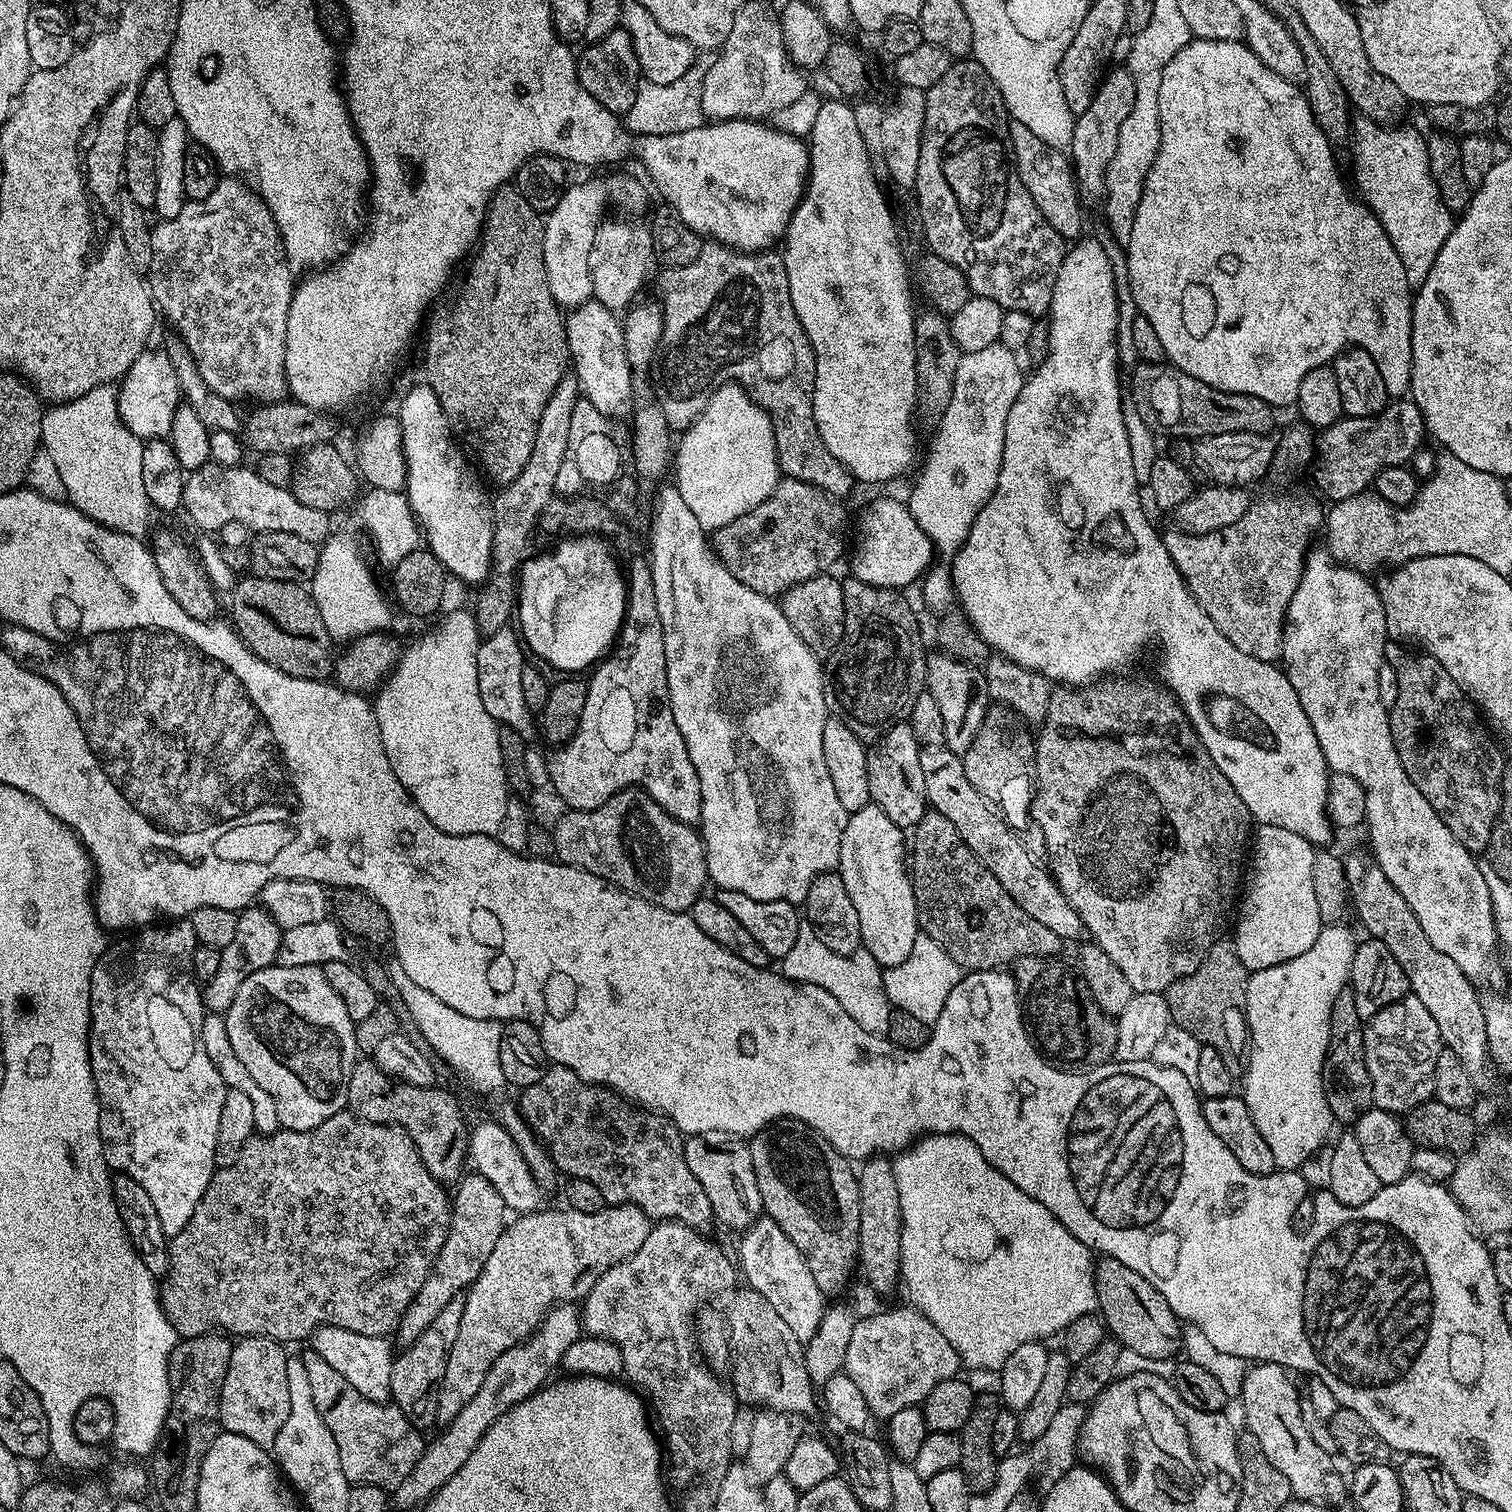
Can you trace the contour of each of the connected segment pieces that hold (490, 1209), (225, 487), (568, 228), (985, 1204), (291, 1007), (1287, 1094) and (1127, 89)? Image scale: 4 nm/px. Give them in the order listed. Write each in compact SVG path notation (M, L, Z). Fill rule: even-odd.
M479 1174L465 1175L455 1185L452 1201L452 1217L446 1234L446 1242L442 1242L442 1250L426 1278L422 1282L422 1290L410 1302L406 1314L402 1314L400 1324L394 1333L397 1345L407 1346L422 1338L422 1330L438 1318L438 1310L450 1302L450 1298L461 1295L482 1274L482 1266L490 1259L498 1238L506 1227L506 1207L502 1196L487 1178ZM468 1176L468 1177L467 1177ZM456 1191L456 1192L455 1192ZM397 1340L397 1341L396 1341Z
M209 462L185 479L182 508L183 511L188 511L189 518L202 531L216 534L230 522L242 522L256 534L261 532L298 534L298 538L306 538L306 542L317 546L323 545L329 539L329 513L314 510L311 506L298 502L291 488L273 486L251 467L246 467Z
M604 176L601 180L588 180L585 184L573 183L562 194L562 202L547 213L544 220L544 261L550 294L561 309L573 310L593 299L588 273L590 246L594 246L594 236L605 219L608 203L617 204L624 214L640 212L648 204L649 189L645 188L632 176Z
M928 1134L903 1149L892 1160L894 1177L898 1182L898 1199L901 1206L901 1252L900 1275L902 1288L908 1291L911 1307L917 1308L922 1315L930 1318L938 1330L950 1341L950 1346L960 1355L961 1361L972 1368L992 1368L999 1370L1018 1350L1018 1346L1026 1346L1026 1342L1044 1342L1047 1336L1063 1333L1066 1326L1076 1318L1076 1308L1089 1308L1092 1313L1097 1311L1096 1302L1096 1269L1090 1266L1090 1252L1076 1252L1076 1240L1070 1233L1065 1232L1061 1224L1042 1206L1042 1202L1034 1202L1030 1194L1018 1190L1006 1174L1002 1174L978 1150L978 1146L969 1136L950 1134Z
M275 963L271 968L263 968L246 978L242 982L242 987L238 989L238 994L234 994L234 1002L230 1002L230 1010L223 1013L226 1022L226 1034L230 1034L230 1042L234 1046L234 1051L238 1053L238 1058L245 1064L246 1071L274 1098L274 1107L278 1110L281 1129L289 1128L305 1132L330 1118L334 1114L345 1111L348 1108L348 1087L350 1086L350 1074L358 1059L358 1049L356 1047L356 1026L346 1014L346 1005L342 1003L342 998L338 998L338 993L334 991L334 986L326 982L326 974L321 966L282 966Z
M1343 923L1321 927L1318 942L1314 942L1306 954L1298 954L1298 958L1290 958L1290 962L1258 970L1248 978L1245 1011L1250 1051L1247 1071L1242 1077L1242 1095L1250 1110L1250 1118L1254 1118L1254 1126L1258 1126L1258 1134L1262 1134L1266 1146L1270 1146L1274 1162L1280 1170L1303 1169L1303 1164L1323 1146L1324 1139L1333 1135L1334 1121L1330 1106L1326 1106L1322 1066L1330 1042L1330 1014L1334 998L1349 987L1348 975L1358 943L1357 937L1352 937L1351 930L1344 927Z
M1116 66L1109 76L1101 79L1094 102L1090 102L1086 114L1075 117L1072 126L1072 146L1070 149L1071 166L1079 194L1085 201L1103 201L1104 175L1110 158L1114 156L1114 146L1118 142L1118 130L1126 120L1126 114L1134 106L1134 78L1129 74L1127 67Z

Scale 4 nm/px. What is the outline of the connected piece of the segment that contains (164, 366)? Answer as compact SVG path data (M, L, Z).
M155 346L144 351L119 381L116 396L120 417L130 434L145 442L167 437L172 431L174 414L182 402L178 374L174 374L167 351L160 349L159 352Z

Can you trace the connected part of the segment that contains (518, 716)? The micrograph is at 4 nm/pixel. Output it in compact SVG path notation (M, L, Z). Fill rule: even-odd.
M507 626L496 633L485 635L480 641L478 658L478 690L482 698L482 706L486 706L486 714L490 714L497 725L512 728L525 738L537 735L538 728L532 725L534 713L528 708L526 698L522 698L522 674L526 667L525 649L517 629Z

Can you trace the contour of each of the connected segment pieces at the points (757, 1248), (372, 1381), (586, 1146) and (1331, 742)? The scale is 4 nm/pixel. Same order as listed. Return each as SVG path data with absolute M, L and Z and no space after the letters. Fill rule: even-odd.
M762 1214L753 1224L743 1229L740 1240L738 1268L748 1279L747 1287L757 1292L790 1326L794 1338L807 1342L814 1338L826 1311L826 1293L814 1282L814 1274L798 1246L786 1238L786 1230L778 1226L767 1214Z
M322 1324L310 1337L311 1351L317 1352L333 1370L338 1370L354 1390L358 1390L364 1398L387 1401L391 1397L390 1370L394 1359L393 1345L387 1336L374 1334L354 1334L354 1330L346 1330L340 1326Z
M545 1068L542 1078L519 1095L520 1115L532 1127L537 1140L548 1149L552 1163L565 1177L577 1176L586 1178L586 1182L594 1182L594 1186L602 1190L605 1205L636 1204L653 1222L677 1220L697 1230L707 1229L707 1224L713 1223L710 1198L706 1198L702 1182L698 1182L698 1178L690 1174L690 1166L686 1166L685 1133L669 1116L647 1108L635 1108L627 1100L613 1099L608 1092L598 1094L577 1083L574 1075L564 1068L556 1068L555 1071Z
M1320 546L1320 549L1309 551L1307 560L1304 561L1304 573L1298 582L1298 590L1294 590L1294 598L1290 598L1288 609L1284 615L1284 655L1282 657L1282 667L1286 675L1290 678L1290 686L1294 686L1294 694L1298 694L1298 702L1302 710L1306 710L1306 718L1310 718L1310 726L1314 726L1314 734L1318 734L1318 746L1322 746L1322 754L1326 758L1329 769L1337 776L1349 776L1359 782L1360 788L1364 791L1366 800L1365 821L1368 828L1368 840L1372 843L1372 852L1376 855L1375 867L1390 878L1394 890L1406 898L1406 906L1414 912L1414 918L1418 918L1418 926L1422 926L1422 934L1430 938L1430 946L1434 950L1442 950L1446 958L1454 958L1458 962L1458 970L1466 974L1469 980L1476 982L1478 978L1492 964L1492 959L1498 956L1498 937L1496 935L1496 923L1492 913L1492 903L1490 902L1490 890L1486 890L1486 878L1482 874L1477 857L1466 850L1454 838L1454 834L1438 818L1434 806L1422 798L1422 790L1410 782L1406 770L1402 770L1402 762L1398 758L1398 750L1394 746L1394 738L1390 734L1390 722L1388 721L1388 708L1382 706L1382 701L1378 699L1378 670L1384 665L1384 645L1389 643L1388 627L1386 626L1386 614L1380 601L1380 593L1375 583L1371 584L1369 577L1365 573L1357 572L1353 568L1348 568L1345 564L1338 564L1334 557L1328 552L1327 547Z

